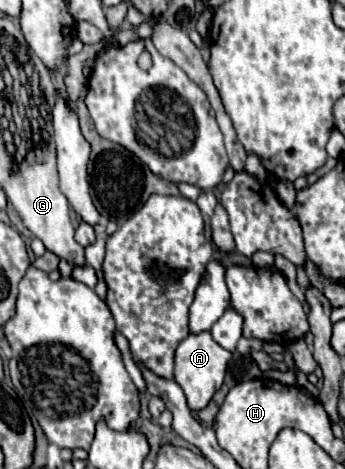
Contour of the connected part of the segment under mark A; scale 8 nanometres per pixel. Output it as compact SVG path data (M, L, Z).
M202 332L202 334L190 334L176 350L176 368L174 368L174 380L178 382L178 386L184 390L186 400L188 400L188 408L192 412L198 412L202 408L208 406L208 402L212 400L214 392L220 390L222 382L224 382L224 372L226 372L226 364L230 360L230 352L220 348L220 344L216 344L210 336L210 332Z

